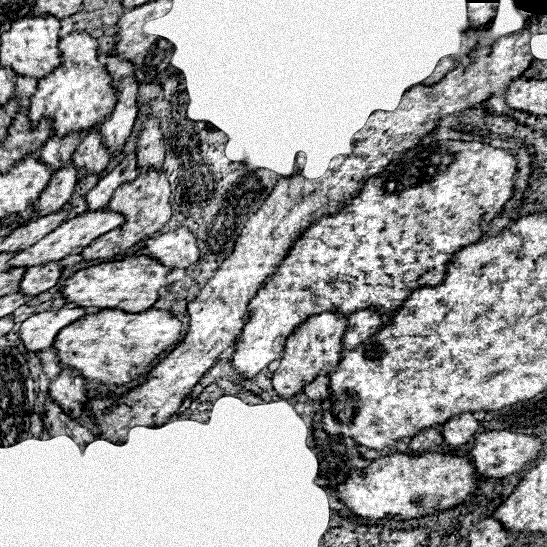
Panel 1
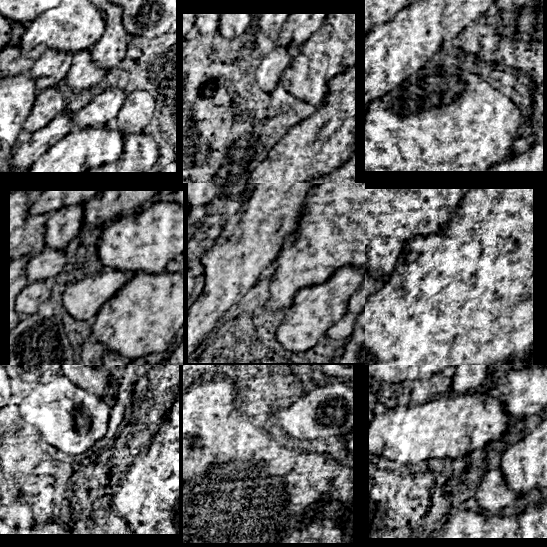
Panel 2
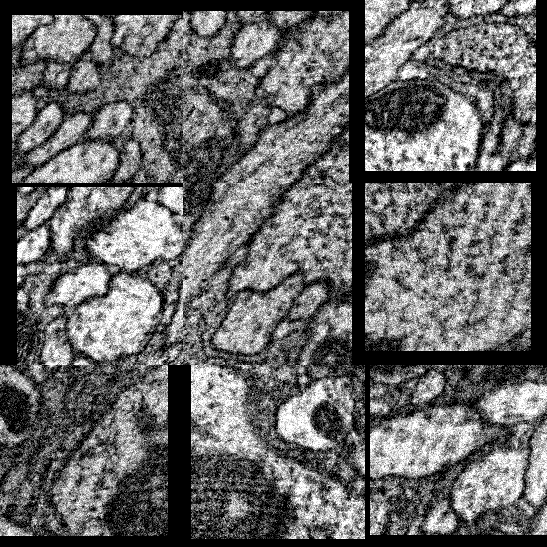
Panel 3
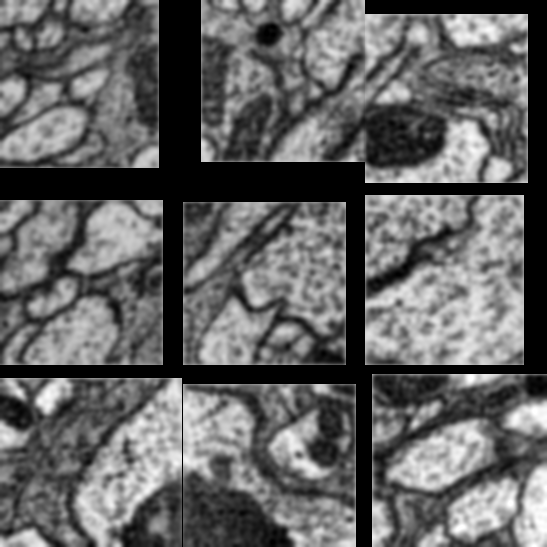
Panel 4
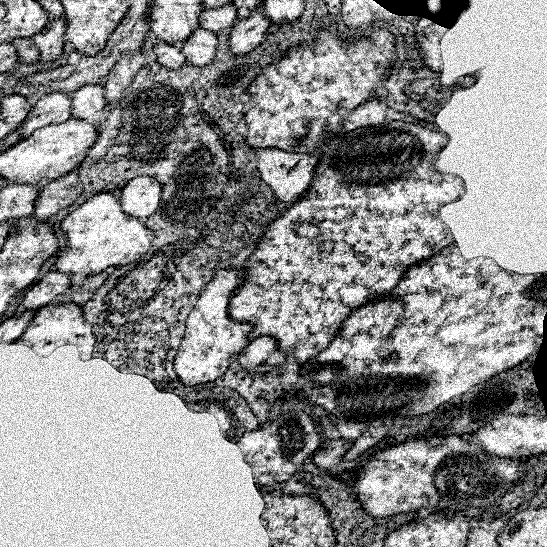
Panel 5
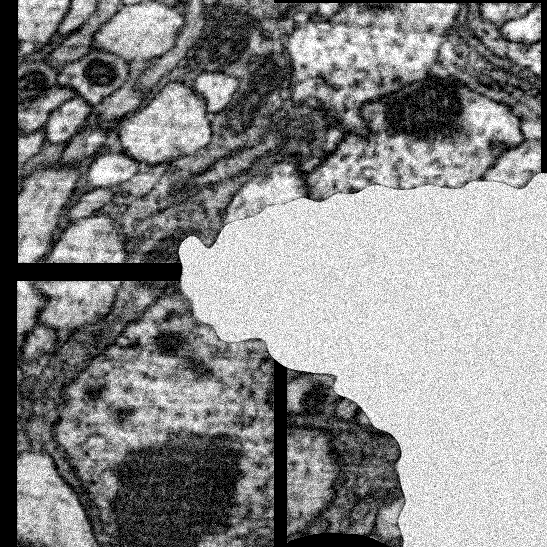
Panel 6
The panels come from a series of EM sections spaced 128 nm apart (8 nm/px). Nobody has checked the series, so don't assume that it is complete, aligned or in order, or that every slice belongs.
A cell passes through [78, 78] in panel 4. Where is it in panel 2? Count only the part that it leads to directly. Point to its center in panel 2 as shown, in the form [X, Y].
[106, 106]

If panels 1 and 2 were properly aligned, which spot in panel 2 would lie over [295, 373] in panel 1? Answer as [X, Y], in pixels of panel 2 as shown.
[309, 320]

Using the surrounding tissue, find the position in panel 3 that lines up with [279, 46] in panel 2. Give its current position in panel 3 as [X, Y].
[248, 45]

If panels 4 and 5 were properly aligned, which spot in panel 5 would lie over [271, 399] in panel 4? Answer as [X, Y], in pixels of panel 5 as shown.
[233, 408]

